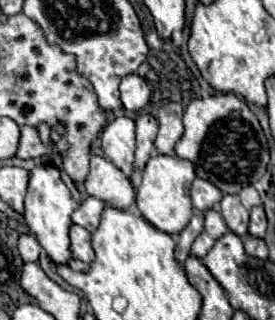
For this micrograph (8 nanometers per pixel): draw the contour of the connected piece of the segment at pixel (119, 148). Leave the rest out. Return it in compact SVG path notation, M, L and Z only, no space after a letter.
M116 117L110 121L102 135L102 149L106 159L110 159L128 177L134 173L134 151L136 151L136 123L130 117Z

